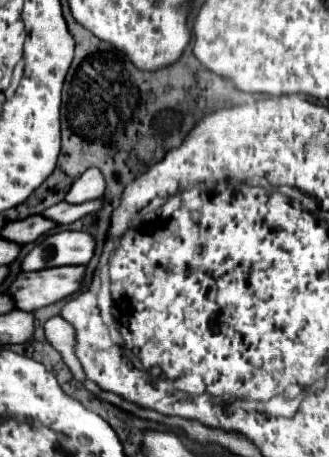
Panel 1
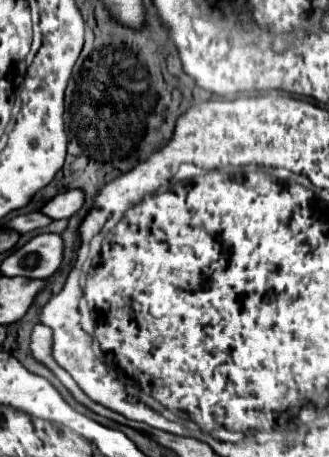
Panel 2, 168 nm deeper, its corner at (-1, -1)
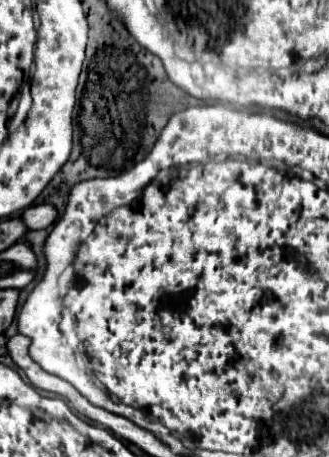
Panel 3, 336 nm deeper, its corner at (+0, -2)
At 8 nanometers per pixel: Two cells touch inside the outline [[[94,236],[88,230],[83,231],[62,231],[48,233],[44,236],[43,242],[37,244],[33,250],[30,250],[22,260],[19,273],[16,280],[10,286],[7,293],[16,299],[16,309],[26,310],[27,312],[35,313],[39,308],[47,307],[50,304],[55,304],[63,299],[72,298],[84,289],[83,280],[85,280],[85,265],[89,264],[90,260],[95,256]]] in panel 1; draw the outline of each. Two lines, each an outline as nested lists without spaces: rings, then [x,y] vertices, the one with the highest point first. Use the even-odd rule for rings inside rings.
[[[88,230],[48,233],[43,242],[30,250],[20,269],[34,272],[45,268],[68,265],[86,265],[95,256],[94,236]]]
[[[85,265],[22,271],[7,293],[16,299],[16,309],[35,313],[39,308],[72,298],[84,289]]]

